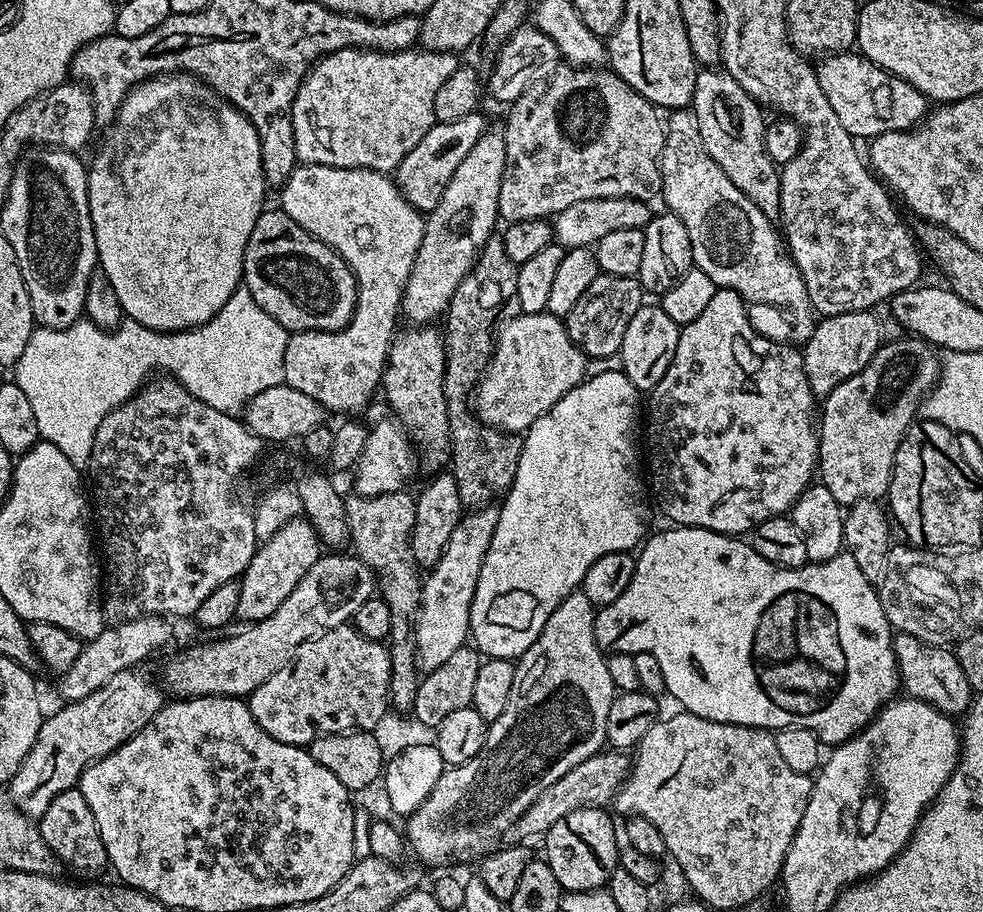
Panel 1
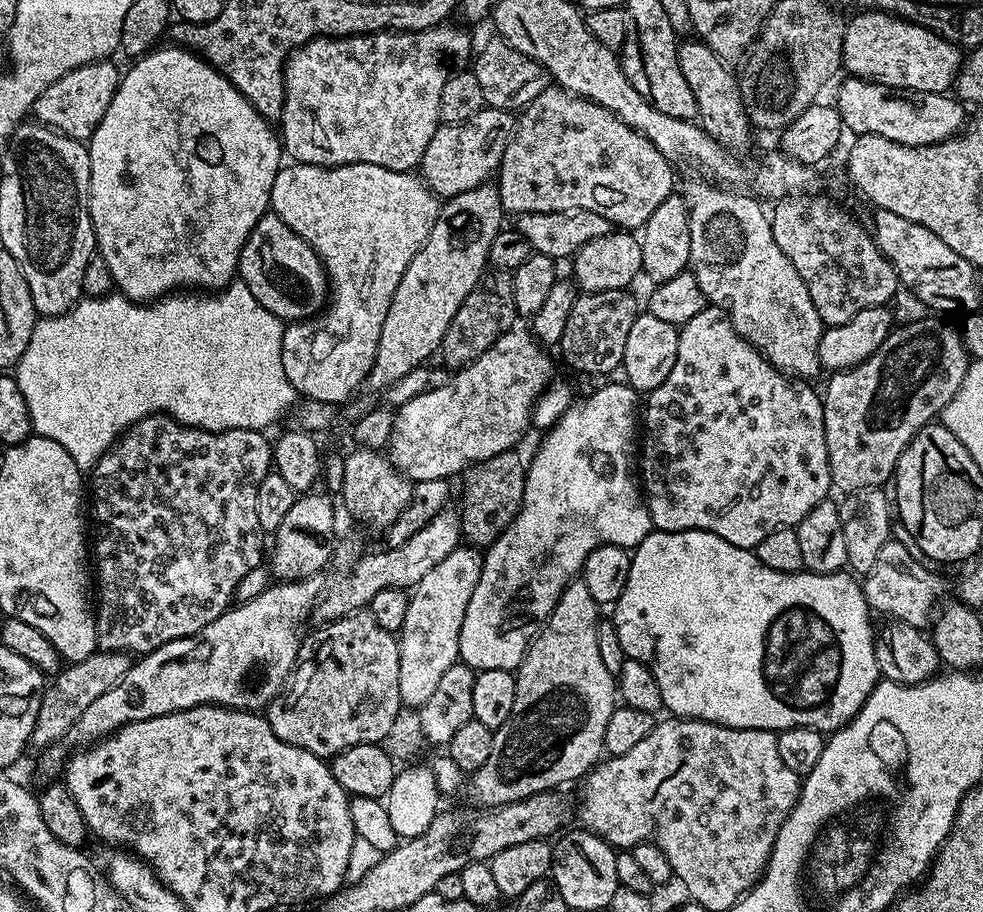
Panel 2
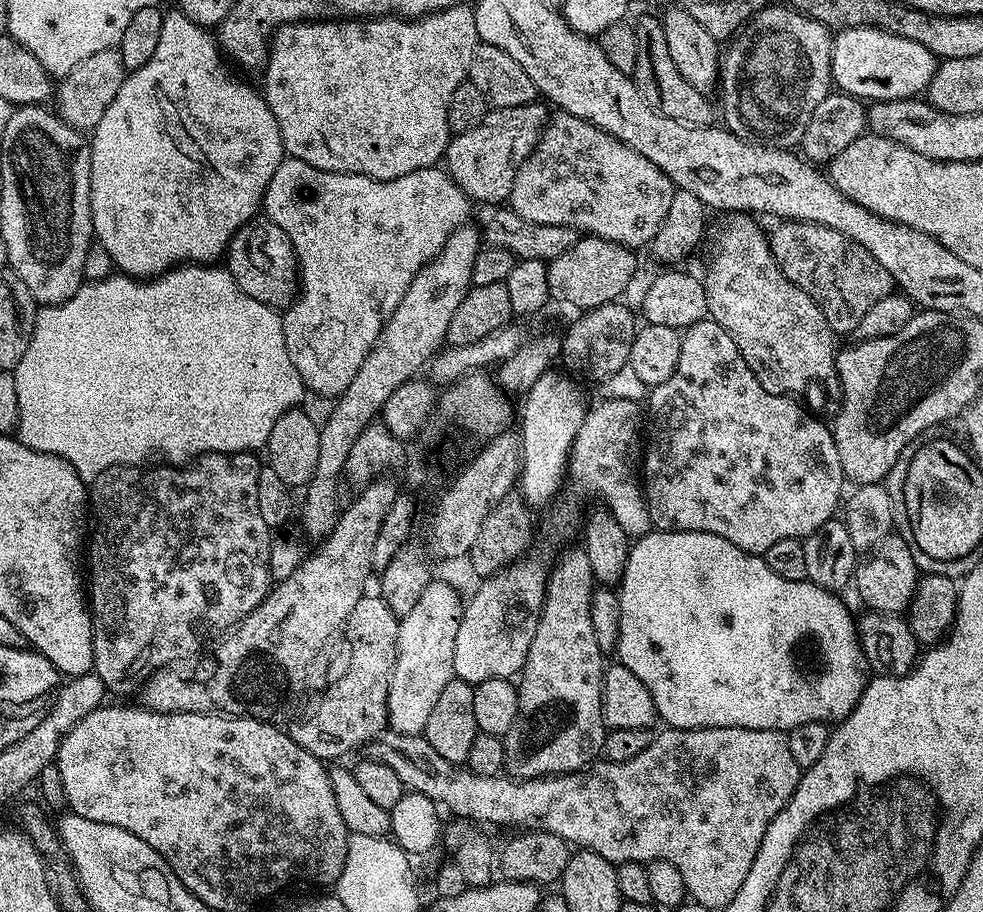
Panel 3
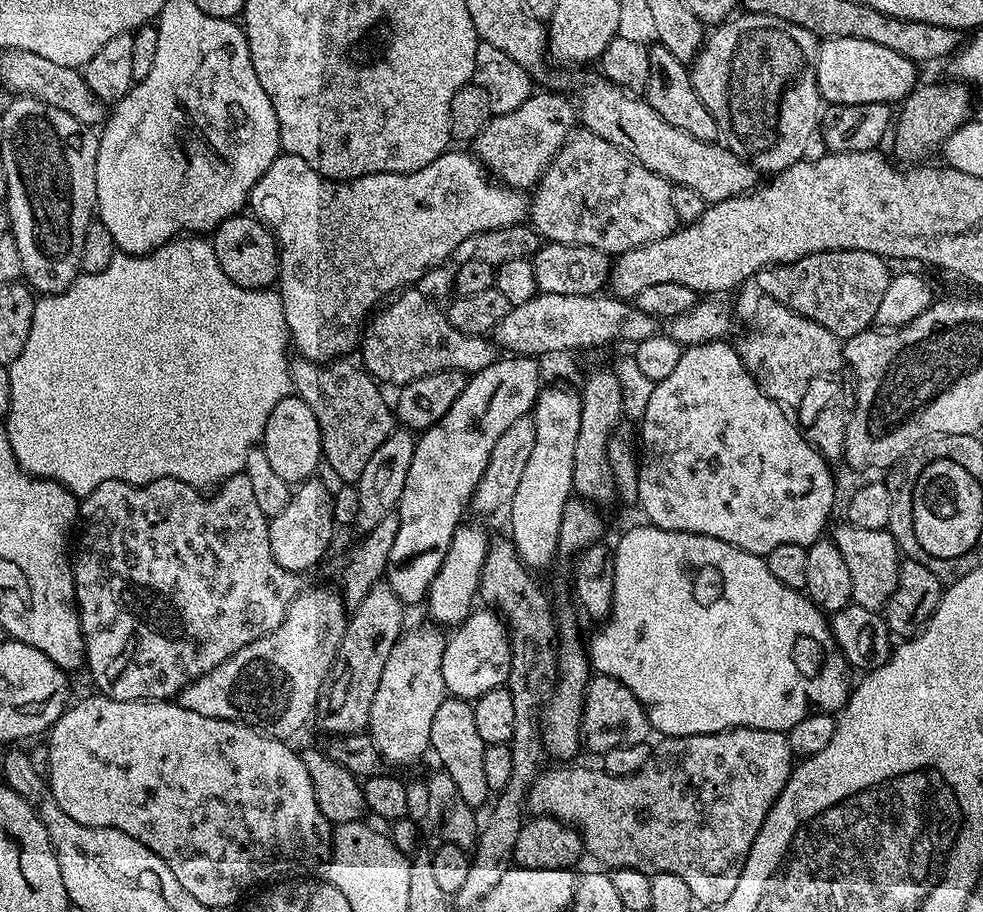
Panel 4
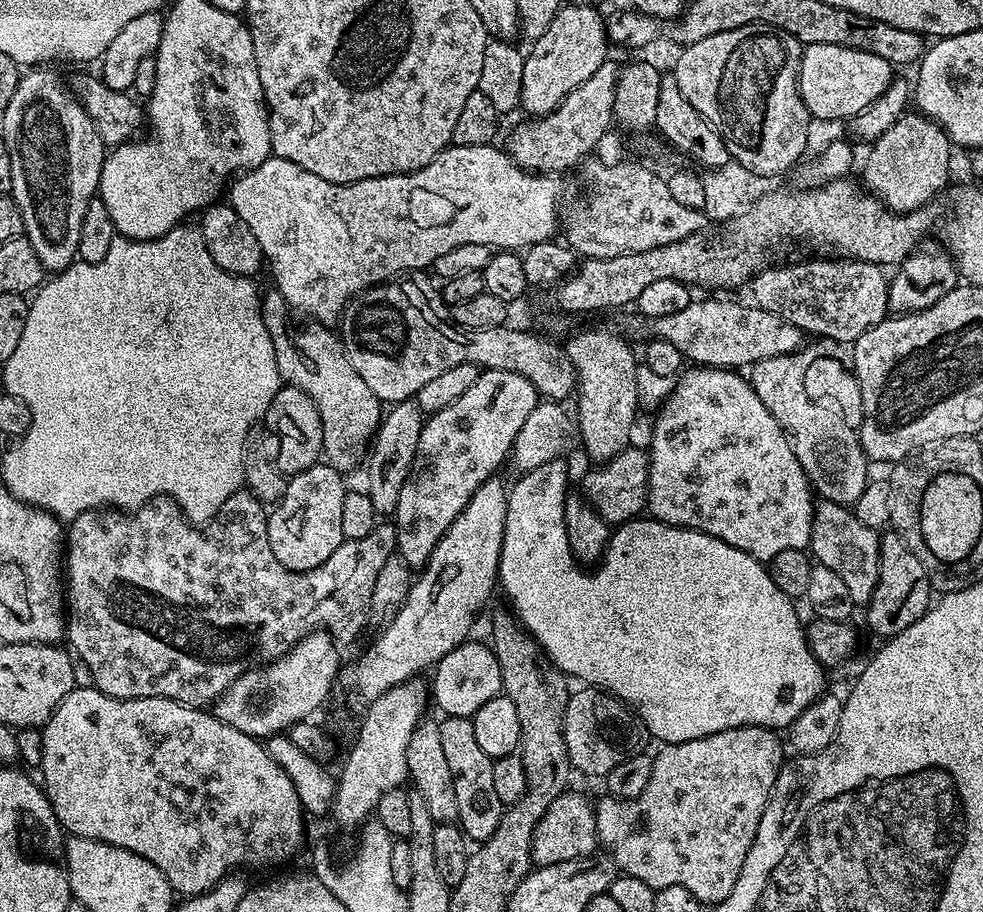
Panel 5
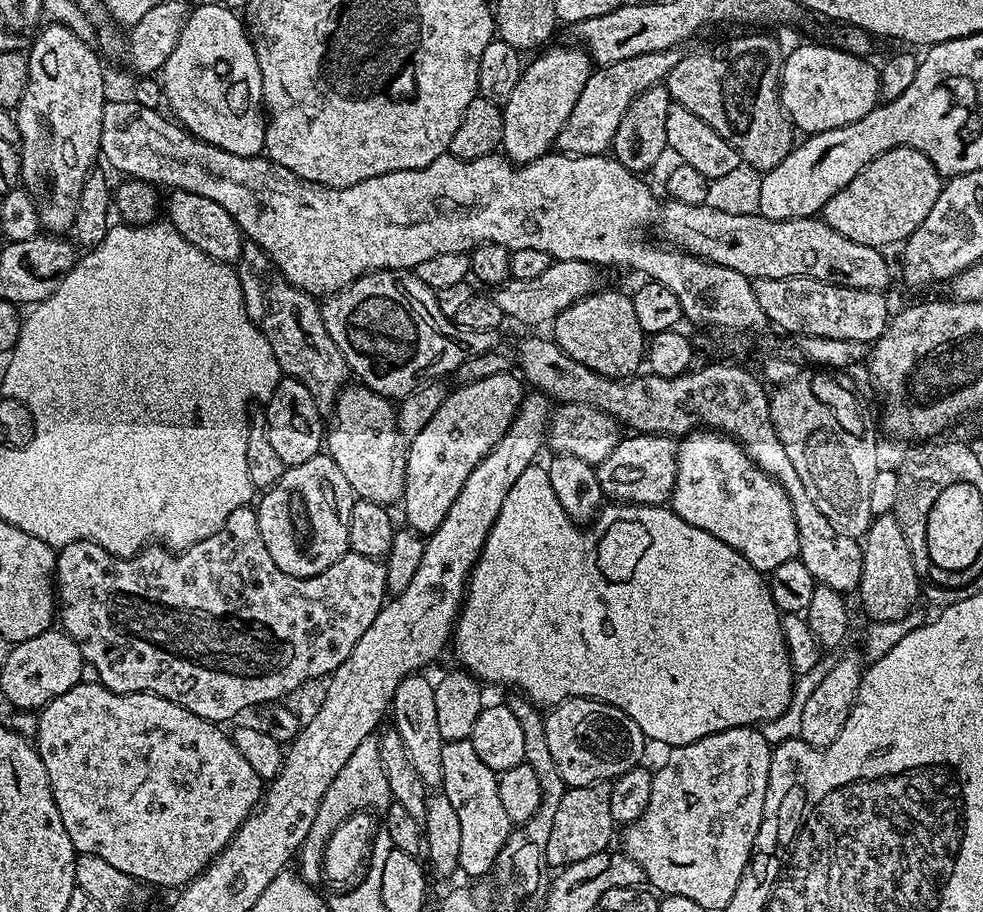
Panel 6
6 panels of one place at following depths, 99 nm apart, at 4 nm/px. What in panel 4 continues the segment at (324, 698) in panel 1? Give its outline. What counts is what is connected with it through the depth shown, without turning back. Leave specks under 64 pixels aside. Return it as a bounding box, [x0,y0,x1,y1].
[319,582,406,737]

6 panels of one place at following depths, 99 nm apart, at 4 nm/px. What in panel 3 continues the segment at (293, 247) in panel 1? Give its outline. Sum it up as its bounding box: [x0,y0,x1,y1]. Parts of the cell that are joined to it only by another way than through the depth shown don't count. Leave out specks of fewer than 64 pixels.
[226,214,298,305]

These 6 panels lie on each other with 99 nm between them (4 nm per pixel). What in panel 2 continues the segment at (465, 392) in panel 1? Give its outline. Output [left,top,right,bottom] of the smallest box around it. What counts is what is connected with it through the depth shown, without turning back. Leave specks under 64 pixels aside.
[439,270,526,549]

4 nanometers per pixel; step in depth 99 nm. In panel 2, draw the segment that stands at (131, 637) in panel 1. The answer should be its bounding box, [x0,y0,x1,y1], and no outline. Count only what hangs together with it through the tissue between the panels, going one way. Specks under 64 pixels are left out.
[31,650,132,750]

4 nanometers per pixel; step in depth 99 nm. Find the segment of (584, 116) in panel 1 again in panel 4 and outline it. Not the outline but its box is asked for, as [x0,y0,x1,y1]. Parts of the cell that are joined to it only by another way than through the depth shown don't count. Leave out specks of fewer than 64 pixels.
[530,130,678,254]

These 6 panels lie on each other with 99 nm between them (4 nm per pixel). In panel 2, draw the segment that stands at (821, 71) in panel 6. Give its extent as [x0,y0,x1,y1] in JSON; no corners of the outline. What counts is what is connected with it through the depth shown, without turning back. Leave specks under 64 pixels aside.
[844,10,962,94]

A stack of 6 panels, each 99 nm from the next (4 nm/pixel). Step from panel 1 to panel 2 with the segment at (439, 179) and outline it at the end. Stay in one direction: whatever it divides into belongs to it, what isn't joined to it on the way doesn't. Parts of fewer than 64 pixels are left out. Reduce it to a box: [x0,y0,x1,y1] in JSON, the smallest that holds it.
[418,106,517,198]

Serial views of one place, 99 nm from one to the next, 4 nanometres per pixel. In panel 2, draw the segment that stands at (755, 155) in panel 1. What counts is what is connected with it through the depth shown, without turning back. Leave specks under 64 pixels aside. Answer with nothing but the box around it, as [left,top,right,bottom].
[678,38,754,150]

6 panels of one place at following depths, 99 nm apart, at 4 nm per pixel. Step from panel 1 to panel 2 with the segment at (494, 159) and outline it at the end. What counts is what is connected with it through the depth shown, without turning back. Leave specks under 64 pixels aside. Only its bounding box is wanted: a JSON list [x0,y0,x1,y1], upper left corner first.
[368,182,506,388]

